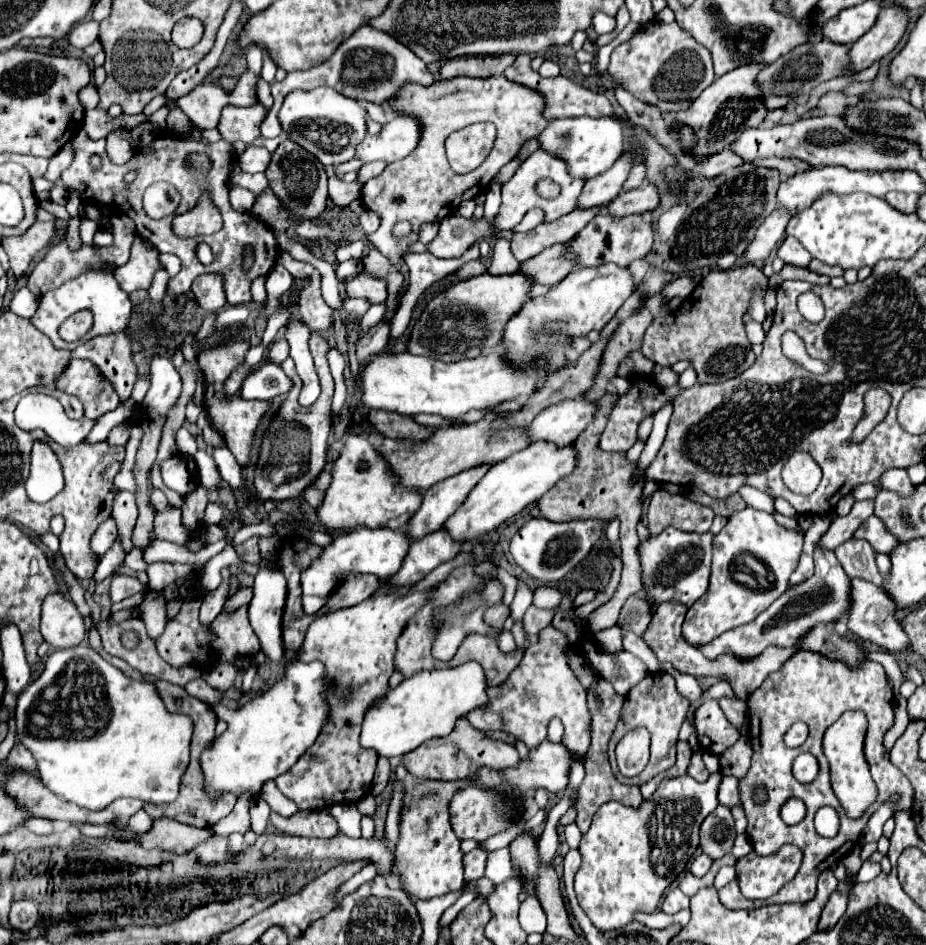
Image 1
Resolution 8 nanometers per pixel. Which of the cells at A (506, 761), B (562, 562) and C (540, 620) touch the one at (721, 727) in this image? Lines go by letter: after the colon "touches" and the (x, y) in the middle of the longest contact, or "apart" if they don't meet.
A: apart
B: apart
C: apart

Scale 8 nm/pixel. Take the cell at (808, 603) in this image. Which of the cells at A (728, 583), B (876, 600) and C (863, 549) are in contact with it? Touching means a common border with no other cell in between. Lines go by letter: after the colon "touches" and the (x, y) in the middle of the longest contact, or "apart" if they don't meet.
A: touches (749, 621)
B: touches (852, 598)
C: touches (841, 565)

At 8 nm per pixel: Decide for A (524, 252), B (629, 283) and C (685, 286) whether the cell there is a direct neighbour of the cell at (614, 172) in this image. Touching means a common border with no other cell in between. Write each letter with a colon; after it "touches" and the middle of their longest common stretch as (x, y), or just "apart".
A: touches (591, 207)
B: apart
C: apart

